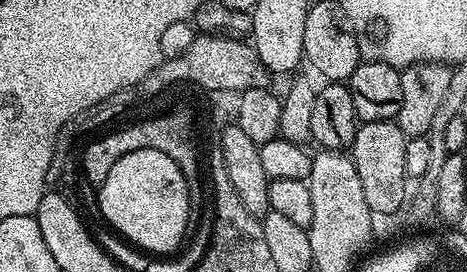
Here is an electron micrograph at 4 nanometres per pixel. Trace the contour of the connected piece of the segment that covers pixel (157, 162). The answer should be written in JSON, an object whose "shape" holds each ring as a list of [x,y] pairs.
{"shape":[[[141,148],[131,150],[129,156],[121,156],[121,160],[117,160],[113,168],[109,168],[109,176],[105,176],[103,183],[97,187],[97,194],[99,210],[103,213],[104,220],[115,229],[112,231],[128,243],[134,244],[140,251],[150,252],[155,256],[167,256],[184,245],[189,234],[187,221],[191,218],[193,204],[189,200],[187,181],[181,168],[173,160],[169,160],[165,152],[157,152],[157,148]]]}

